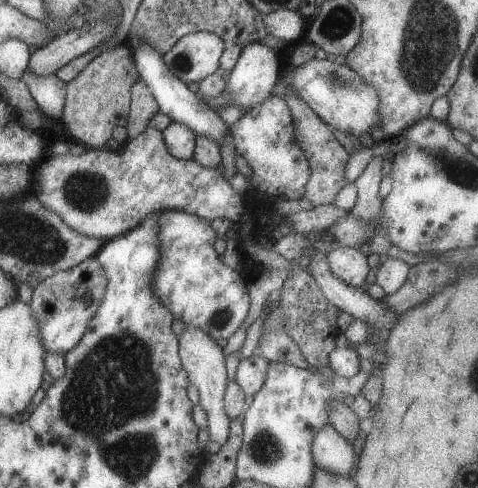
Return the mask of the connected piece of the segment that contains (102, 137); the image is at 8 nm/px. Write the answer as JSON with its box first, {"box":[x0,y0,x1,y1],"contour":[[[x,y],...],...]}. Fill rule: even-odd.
{"box":[61,45,138,149],"contour":[[[128,45],[114,46],[101,51],[75,77],[66,83],[66,96],[61,114],[62,127],[75,143],[85,149],[101,149],[116,128],[124,128],[129,121],[130,89],[138,73]]]}

